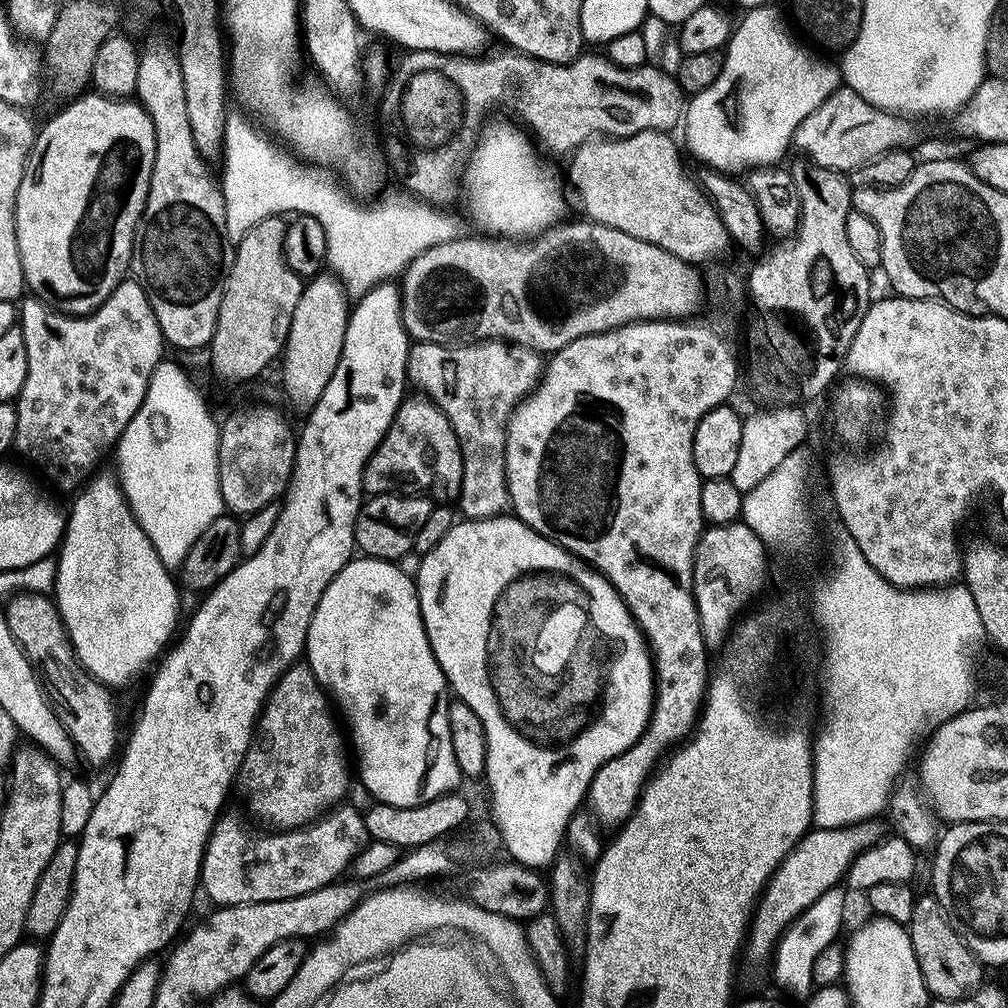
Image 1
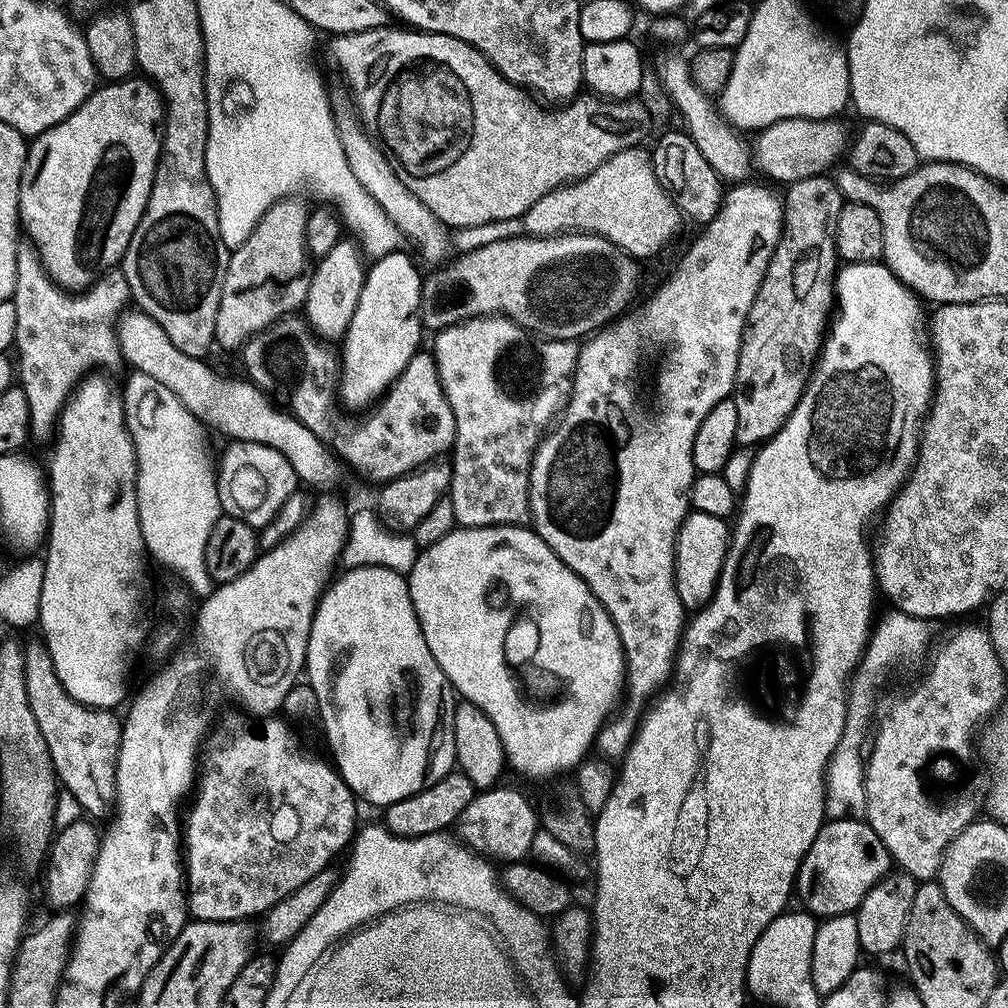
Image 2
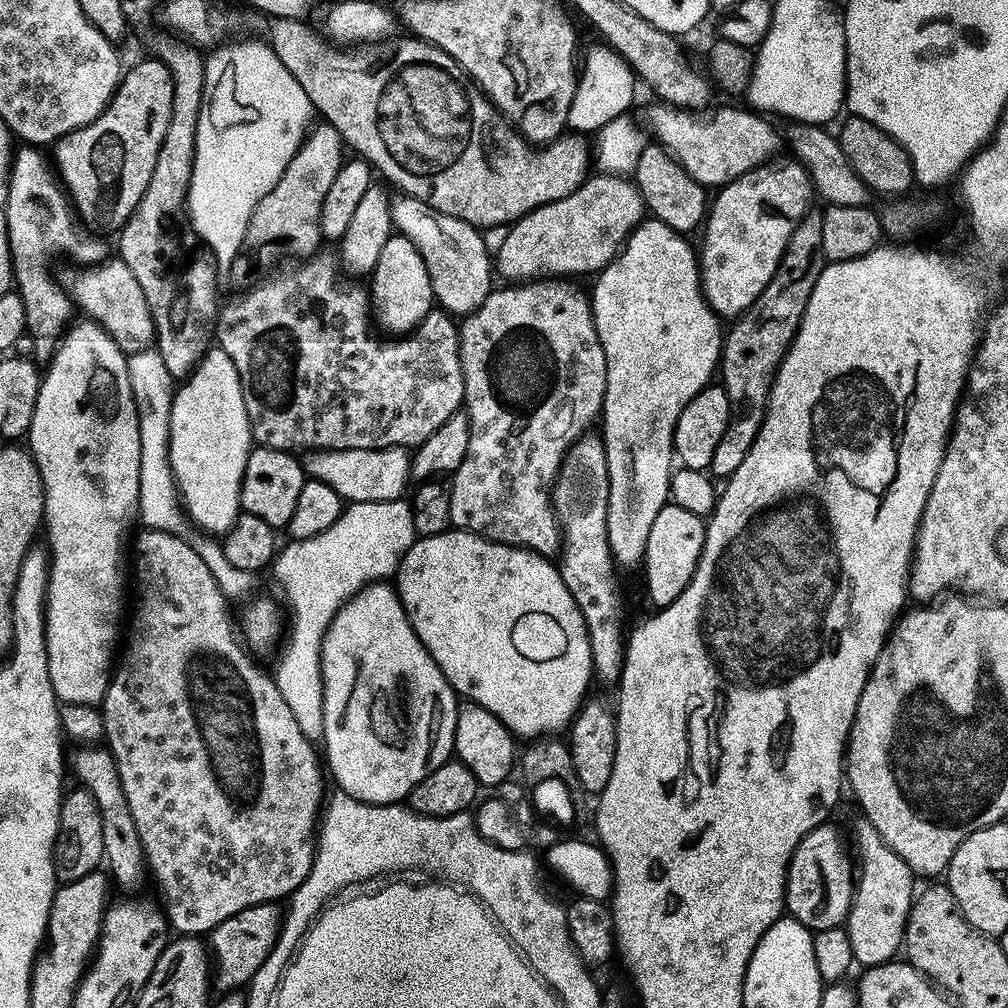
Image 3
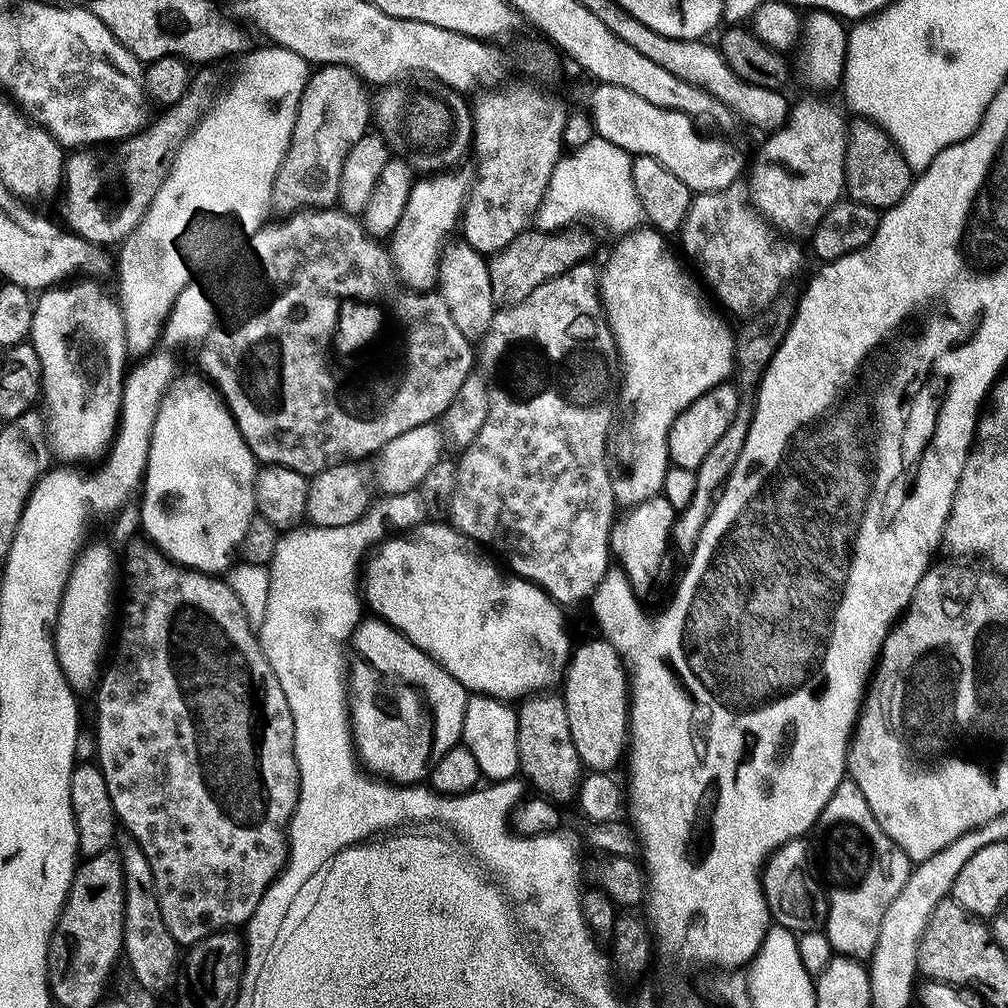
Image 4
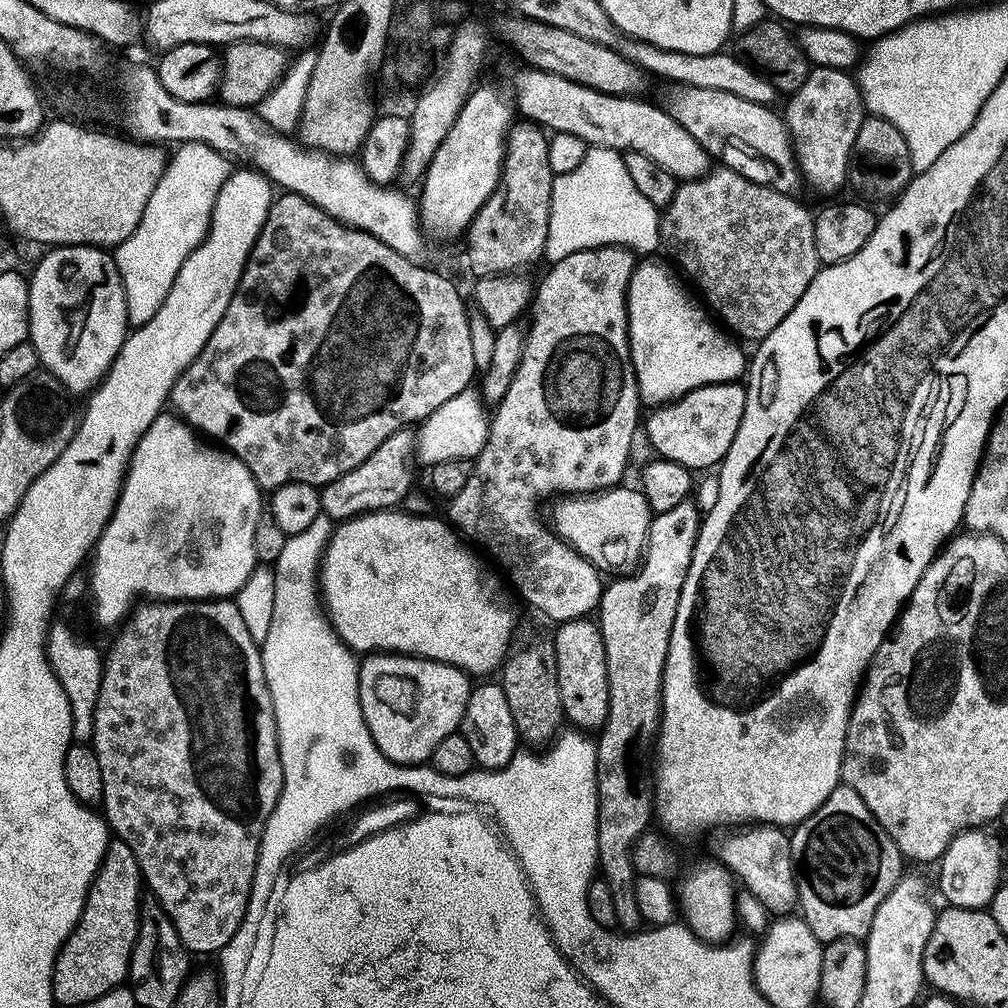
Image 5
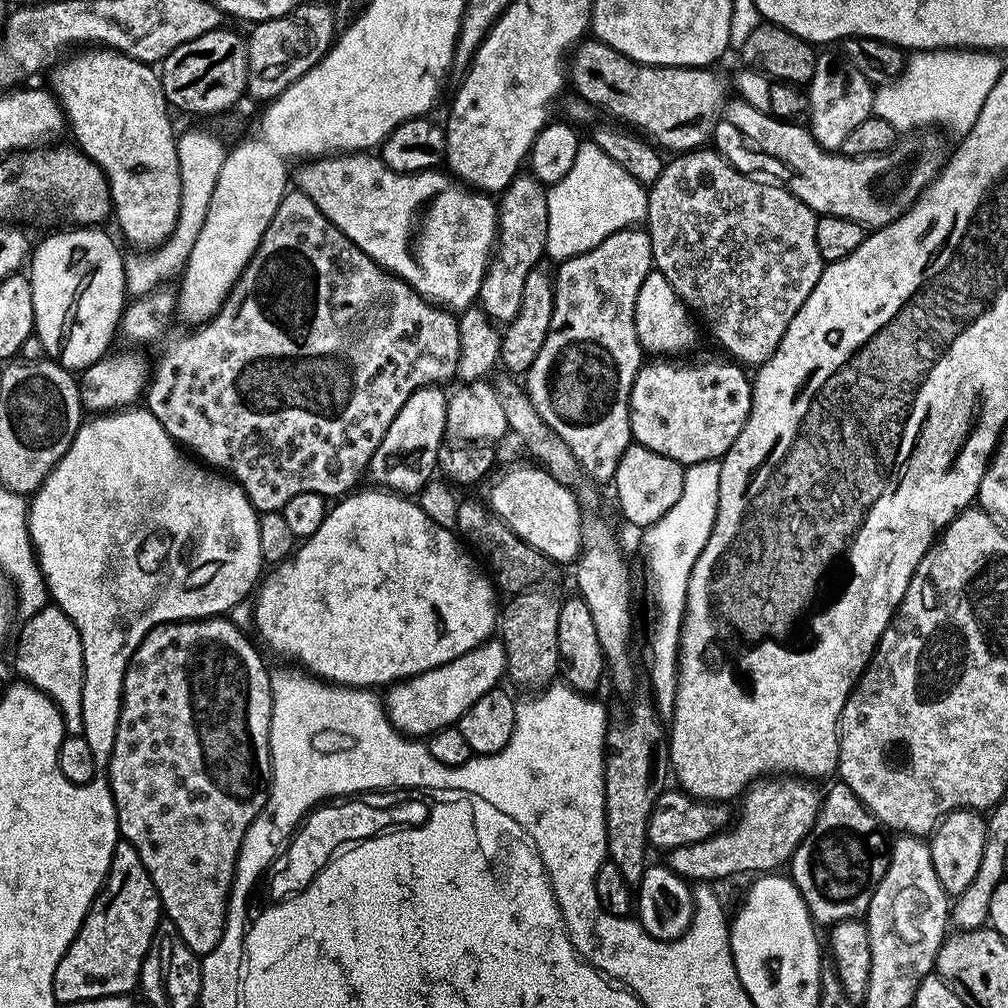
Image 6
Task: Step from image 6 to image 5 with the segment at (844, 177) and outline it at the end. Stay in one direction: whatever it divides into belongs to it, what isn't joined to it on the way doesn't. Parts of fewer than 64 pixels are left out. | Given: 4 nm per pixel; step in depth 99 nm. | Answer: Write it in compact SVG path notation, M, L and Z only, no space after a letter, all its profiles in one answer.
M677 84L669 89L666 110L688 131L694 142L706 149L713 161L723 162L727 167L735 168L747 180L756 180L779 192L792 194L797 191L796 183L801 183L802 177L792 151L792 137L788 134L783 115L775 107L746 102L746 98L738 98L738 94L726 94L726 90L702 90L702 86L689 84Z

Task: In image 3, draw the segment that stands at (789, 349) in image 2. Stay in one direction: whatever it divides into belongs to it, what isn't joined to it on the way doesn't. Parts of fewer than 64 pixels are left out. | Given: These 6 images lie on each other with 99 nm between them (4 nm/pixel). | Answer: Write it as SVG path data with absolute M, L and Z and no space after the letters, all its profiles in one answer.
M809 214L796 227L784 257L780 259L774 278L762 290L762 294L748 307L748 311L735 321L732 329L727 329L722 340L722 351L718 365L718 376L722 386L730 398L732 413L726 426L726 434L722 434L722 442L718 442L712 459L711 475L727 478L742 466L742 458L750 454L750 446L754 446L754 438L758 438L758 430L768 411L768 395L772 392L772 381L776 371L784 361L784 355L792 347L792 340L800 329L806 306L810 302L810 294L818 282L820 272L826 263L822 242L823 222L819 215Z

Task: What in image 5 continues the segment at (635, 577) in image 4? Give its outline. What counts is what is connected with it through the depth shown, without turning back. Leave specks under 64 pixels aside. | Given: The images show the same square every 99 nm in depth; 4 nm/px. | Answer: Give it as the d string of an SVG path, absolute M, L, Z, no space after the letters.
M617 486L595 494L572 494L567 498L555 501L552 508L551 527L557 536L569 544L580 556L587 558L601 574L631 574L641 563L645 547L648 543L648 527L654 519L654 513L647 498L639 487L624 488Z

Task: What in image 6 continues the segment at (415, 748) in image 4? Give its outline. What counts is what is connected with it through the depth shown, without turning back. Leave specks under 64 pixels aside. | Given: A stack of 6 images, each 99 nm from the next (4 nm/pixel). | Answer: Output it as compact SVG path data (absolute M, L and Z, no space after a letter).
M492 638L442 666L410 676L407 680L397 680L382 696L384 711L401 734L409 738L427 738L442 728L453 727L464 717L466 710L470 710L470 706L482 698L482 694L497 687L505 676L503 643Z

